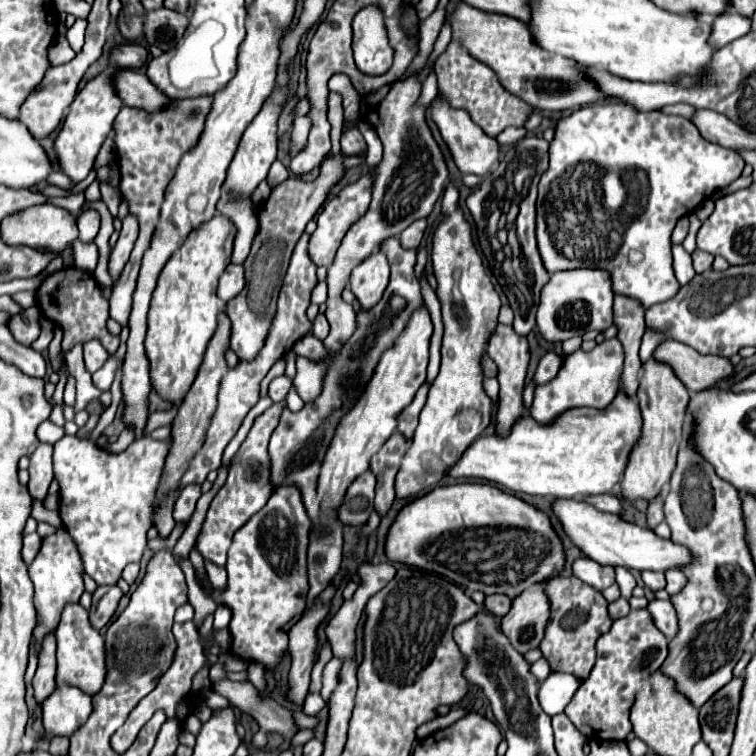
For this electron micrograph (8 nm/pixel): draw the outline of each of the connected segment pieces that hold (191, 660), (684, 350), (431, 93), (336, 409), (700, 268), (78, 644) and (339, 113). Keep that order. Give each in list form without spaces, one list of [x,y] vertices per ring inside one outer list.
[[[185,622],[185,624],[173,624],[173,636],[175,636],[175,642],[177,642],[177,654],[169,666],[169,670],[159,678],[157,686],[153,692],[149,692],[139,704],[137,708],[129,714],[127,722],[115,732],[115,736],[111,738],[111,746],[115,748],[115,752],[125,752],[131,742],[137,738],[139,730],[143,728],[143,724],[147,724],[147,720],[151,720],[151,716],[157,712],[157,710],[163,710],[167,714],[167,720],[175,720],[177,718],[177,706],[179,702],[187,702],[187,696],[189,696],[189,702],[195,704],[195,696],[191,692],[191,682],[193,682],[193,676],[201,670],[201,668],[211,668],[213,664],[207,662],[205,654],[201,652],[201,642],[197,640],[197,626],[193,622]]]
[[[675,340],[663,342],[655,350],[653,358],[659,362],[667,362],[689,392],[707,390],[717,382],[731,378],[733,374],[733,366],[727,358],[703,356],[695,352],[691,346]]]
[[[432,68],[431,73],[422,85],[421,94],[417,101],[417,105],[429,107],[430,102],[435,98],[437,91],[437,77],[434,69]]]
[[[391,238],[391,240],[383,240],[383,244],[379,244],[379,252],[383,252],[387,256],[389,266],[391,266],[391,280],[389,280],[389,286],[383,294],[383,300],[371,310],[371,318],[369,318],[369,312],[357,314],[357,330],[351,336],[351,340],[341,348],[341,352],[337,356],[333,356],[327,376],[325,376],[323,392],[313,402],[305,404],[303,410],[297,414],[293,414],[285,408],[281,414],[281,422],[275,428],[271,442],[269,442],[273,486],[295,484],[301,490],[301,496],[303,496],[307,514],[313,520],[313,526],[321,526],[315,486],[317,486],[321,460],[325,456],[325,450],[327,450],[331,438],[333,438],[337,422],[353,406],[353,402],[361,396],[381,354],[397,340],[395,336],[399,336],[403,332],[411,312],[423,304],[421,292],[419,292],[419,280],[415,276],[417,250],[415,248],[407,250],[399,244],[399,238]]]
[[[695,250],[695,252],[693,252],[693,268],[695,268],[695,272],[701,274],[701,272],[709,270],[711,264],[713,264],[713,256],[711,256],[711,254],[701,252],[701,250]]]
[[[67,604],[61,622],[55,630],[55,640],[57,640],[57,686],[75,686],[87,692],[89,696],[95,696],[99,688],[103,686],[103,676],[105,676],[105,638],[95,630],[89,622],[89,614],[81,604]]]
[[[329,92],[328,100],[328,120],[331,124],[331,143],[332,148],[323,159],[323,162],[327,158],[331,158],[335,154],[341,152],[340,147],[340,138],[342,134],[342,126],[344,122],[343,107],[342,107],[342,98],[336,92]]]

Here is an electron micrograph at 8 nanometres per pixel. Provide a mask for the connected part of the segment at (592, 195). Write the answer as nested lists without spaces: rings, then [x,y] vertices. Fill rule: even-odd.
[[[595,102],[595,104],[583,106],[583,108],[575,110],[573,114],[561,118],[557,122],[557,134],[555,134],[555,140],[551,144],[549,156],[551,156],[549,170],[541,178],[539,198],[537,198],[537,242],[539,242],[539,252],[541,252],[541,258],[543,258],[547,272],[553,274],[553,272],[559,272],[565,268],[601,268],[601,270],[607,270],[611,274],[613,294],[637,298],[643,304],[643,308],[649,308],[649,306],[659,304],[663,300],[669,300],[671,296],[675,296],[675,292],[679,292],[679,282],[675,280],[673,258],[671,258],[671,232],[673,232],[679,216],[691,214],[705,200],[705,194],[709,198],[715,190],[721,190],[721,188],[729,186],[733,180],[737,180],[743,172],[743,166],[745,166],[743,158],[737,152],[731,152],[729,148],[723,148],[719,144],[711,144],[711,142],[703,140],[703,136],[699,134],[699,130],[695,128],[695,124],[691,120],[685,120],[679,116],[667,116],[663,112],[637,112],[635,108],[621,104],[621,102]],[[631,250],[641,250],[643,260],[637,264],[631,264],[629,262]]]

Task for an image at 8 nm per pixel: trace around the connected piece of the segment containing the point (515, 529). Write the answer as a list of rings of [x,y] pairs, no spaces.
[[[491,484],[437,486],[431,492],[405,504],[389,526],[385,538],[385,556],[391,562],[437,572],[461,588],[465,586],[473,592],[479,590],[483,594],[507,594],[509,598],[519,596],[533,584],[557,576],[565,564],[563,544],[553,532],[549,516]]]

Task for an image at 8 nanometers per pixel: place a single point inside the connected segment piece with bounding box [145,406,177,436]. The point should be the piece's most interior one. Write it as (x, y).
(157, 419)

